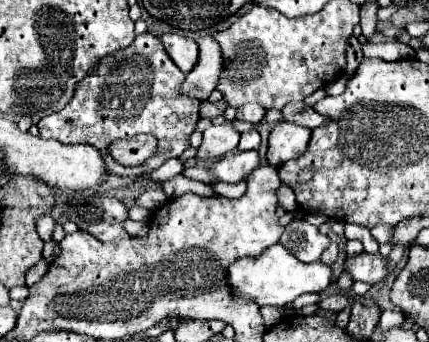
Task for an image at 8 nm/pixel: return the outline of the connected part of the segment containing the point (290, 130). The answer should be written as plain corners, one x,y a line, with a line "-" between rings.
280,121
274,131
270,133
270,147
268,147
268,163
274,167
280,167
282,163
296,159
302,155
310,141
310,129

